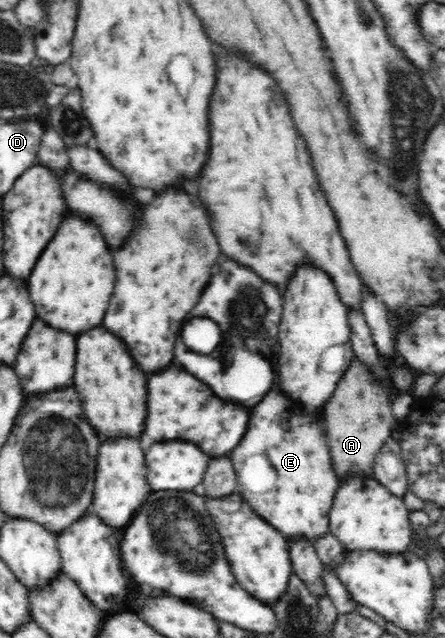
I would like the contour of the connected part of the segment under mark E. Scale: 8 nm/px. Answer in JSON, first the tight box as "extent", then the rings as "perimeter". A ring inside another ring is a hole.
{"extent":[229,382,340,544],"perimeter":[[[277,382],[264,396],[261,398],[253,410],[249,410],[249,422],[241,438],[241,442],[237,444],[235,450],[229,454],[231,462],[233,463],[234,472],[237,478],[237,494],[241,495],[245,499],[245,503],[251,505],[253,512],[257,513],[257,516],[268,522],[273,528],[276,528],[285,539],[288,541],[309,541],[309,543],[315,544],[318,539],[326,536],[330,532],[330,521],[328,520],[329,512],[332,510],[335,494],[340,486],[340,480],[337,479],[337,474],[333,471],[333,465],[330,455],[330,448],[328,440],[326,439],[326,432],[323,426],[321,426],[323,420],[315,420],[313,416],[307,416],[303,414],[303,410],[299,410],[299,407],[290,401],[288,396],[284,395],[284,392],[277,387]]]}

